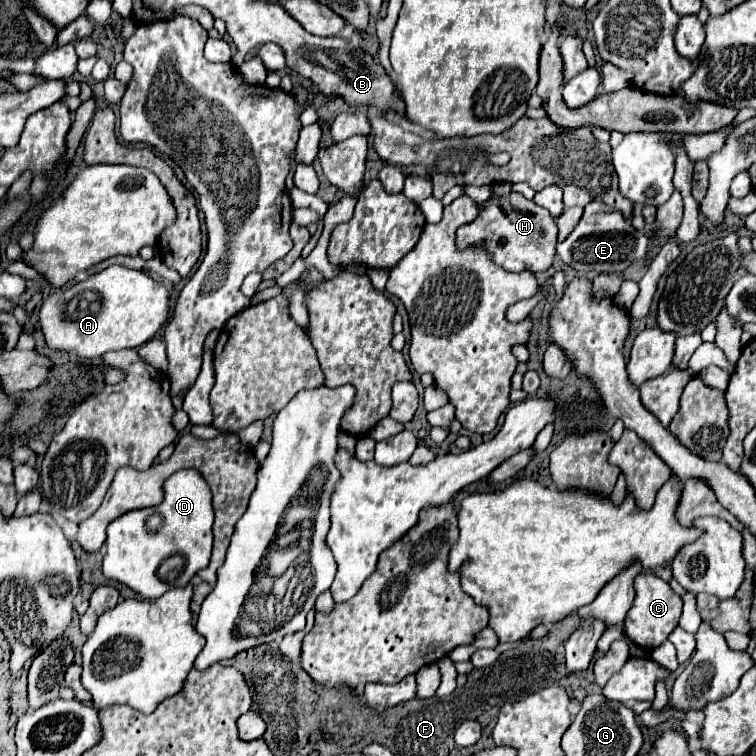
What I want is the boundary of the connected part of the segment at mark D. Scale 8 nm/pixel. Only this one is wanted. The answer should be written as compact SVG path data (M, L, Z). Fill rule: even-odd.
M179 470L171 478L175 480L165 482L165 496L159 506L123 514L107 528L105 578L129 586L145 600L155 600L171 588L185 586L197 570L209 564L211 556L214 509L207 482L197 470Z

